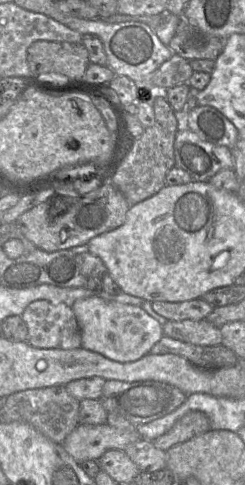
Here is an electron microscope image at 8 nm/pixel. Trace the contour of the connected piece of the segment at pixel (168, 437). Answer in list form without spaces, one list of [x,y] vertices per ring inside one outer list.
[[[190,411],[178,419],[166,433],[152,442],[157,448],[166,451],[209,430],[211,428],[207,415],[201,411]]]

